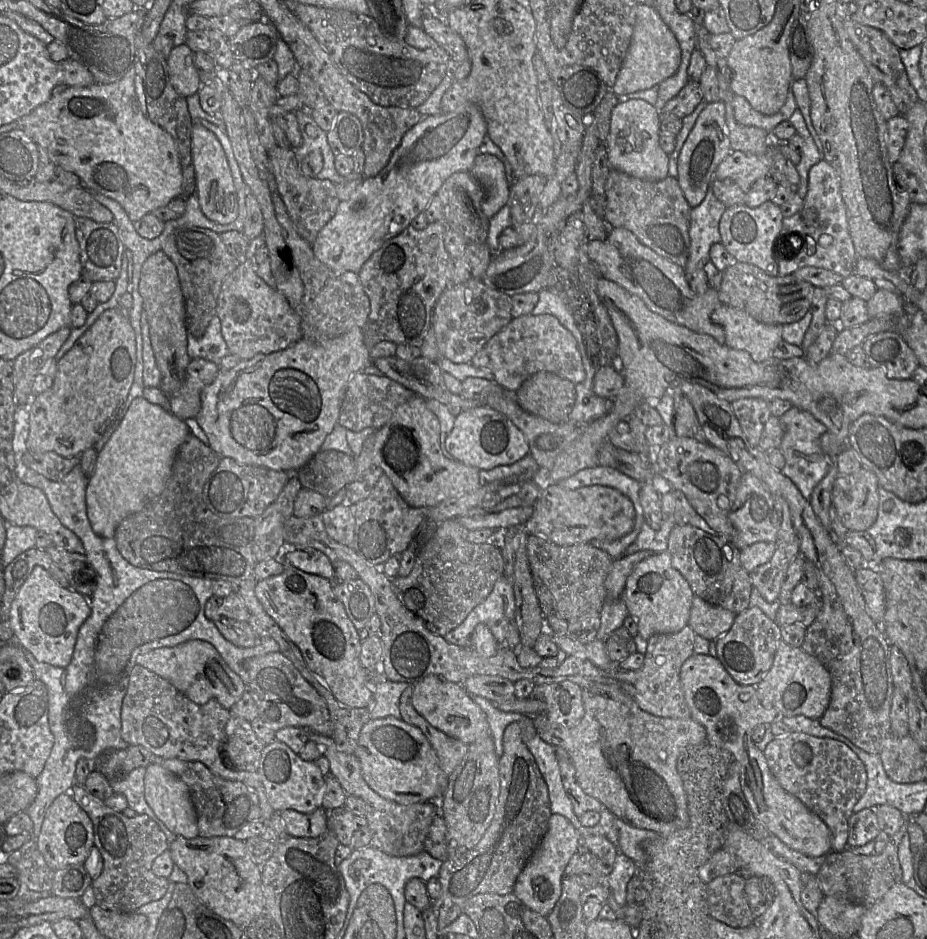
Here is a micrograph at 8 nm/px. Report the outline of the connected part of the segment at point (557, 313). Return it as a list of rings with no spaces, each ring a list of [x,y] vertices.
[[[549,289],[541,290],[538,293],[538,302],[530,314],[551,314],[558,319],[575,338],[576,343],[583,343],[581,333],[575,323],[572,312],[562,299]]]

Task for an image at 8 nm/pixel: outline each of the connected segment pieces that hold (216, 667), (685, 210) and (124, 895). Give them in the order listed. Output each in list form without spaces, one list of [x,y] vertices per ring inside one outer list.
[[[189,640],[174,647],[162,647],[137,656],[136,665],[141,665],[171,683],[192,702],[203,705],[216,700],[230,710],[248,691],[242,679],[233,672],[216,648],[203,640]]]
[[[614,169],[606,177],[603,219],[607,225],[629,230],[641,244],[683,268],[690,248],[689,213],[690,206],[676,177],[642,180]]]
[[[75,784],[70,791],[72,798],[92,821],[94,846],[103,860],[102,873],[92,880],[97,906],[117,913],[131,913],[145,904],[163,899],[172,891],[172,881],[159,879],[152,872],[154,860],[169,850],[166,836],[154,821],[138,814],[127,818],[89,794],[82,785]]]

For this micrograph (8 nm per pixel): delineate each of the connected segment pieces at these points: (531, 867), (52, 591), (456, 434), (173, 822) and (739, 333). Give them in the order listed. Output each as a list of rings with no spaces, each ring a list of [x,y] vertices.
[[[552,814],[548,830],[517,877],[513,894],[528,908],[547,918],[562,892],[563,871],[569,858],[578,851],[579,835],[562,815]]]
[[[37,566],[32,569],[11,601],[9,622],[13,635],[23,648],[24,654],[30,653],[40,663],[66,667],[72,659],[79,628],[89,615],[90,602],[88,598],[70,588],[59,586],[42,567]]]
[[[489,407],[471,408],[459,414],[445,440],[445,449],[455,460],[479,470],[513,464],[529,453],[522,431],[503,414]]]
[[[150,764],[144,777],[144,797],[148,806],[166,828],[177,837],[199,837],[197,814],[191,801],[188,786],[173,773],[158,764]]]
[[[724,304],[712,312],[711,320],[723,328],[726,346],[747,352],[755,362],[774,357],[775,348],[783,340],[782,325],[761,323]]]

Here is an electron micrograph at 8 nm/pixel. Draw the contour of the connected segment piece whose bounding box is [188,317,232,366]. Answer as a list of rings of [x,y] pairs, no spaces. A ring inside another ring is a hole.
[[[219,317],[212,319],[203,337],[195,338],[189,333],[188,351],[192,359],[210,360],[219,366],[221,360],[232,355],[222,334]]]

